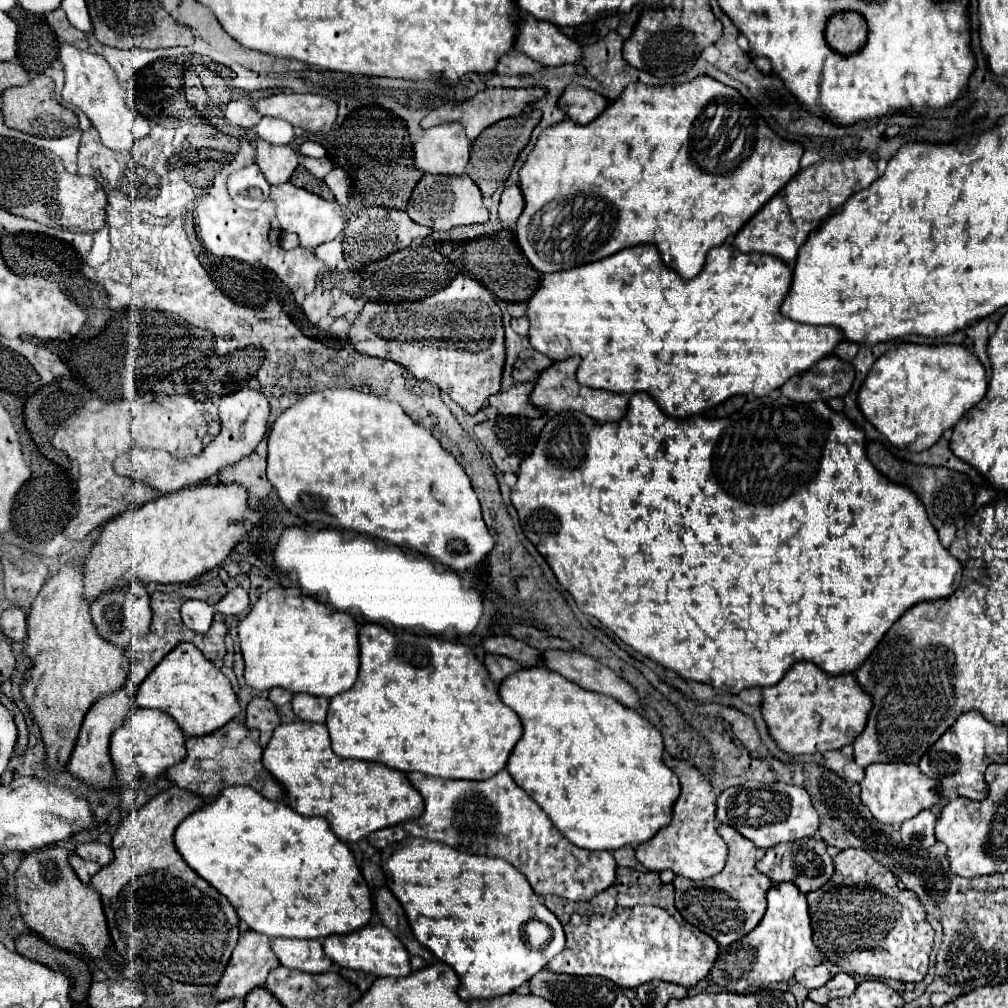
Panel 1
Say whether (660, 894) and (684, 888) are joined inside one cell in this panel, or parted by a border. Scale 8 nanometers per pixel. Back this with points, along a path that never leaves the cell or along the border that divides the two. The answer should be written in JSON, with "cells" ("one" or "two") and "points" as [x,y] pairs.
{"cells":"two","points":[[672,883],[674,887],[674,906],[681,914],[681,917],[687,923],[703,931],[703,933],[709,934],[709,937],[714,939],[720,946]]}

